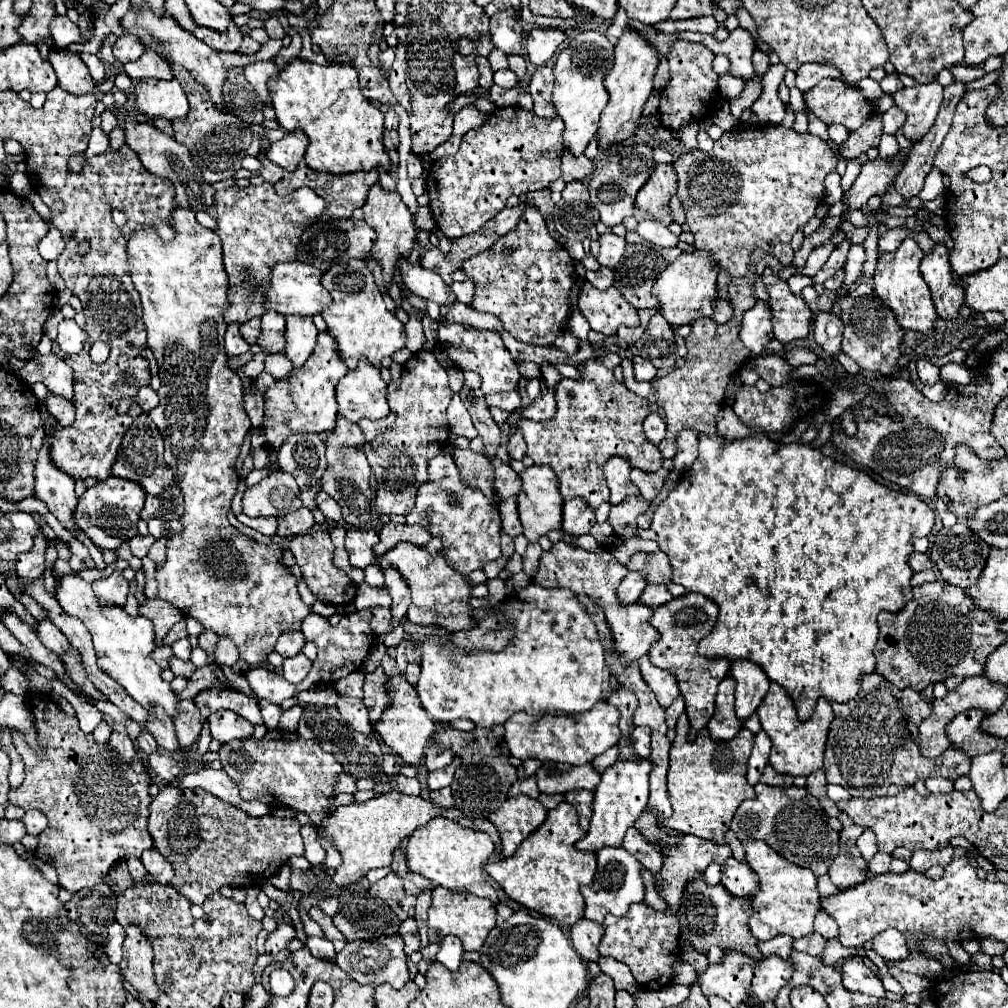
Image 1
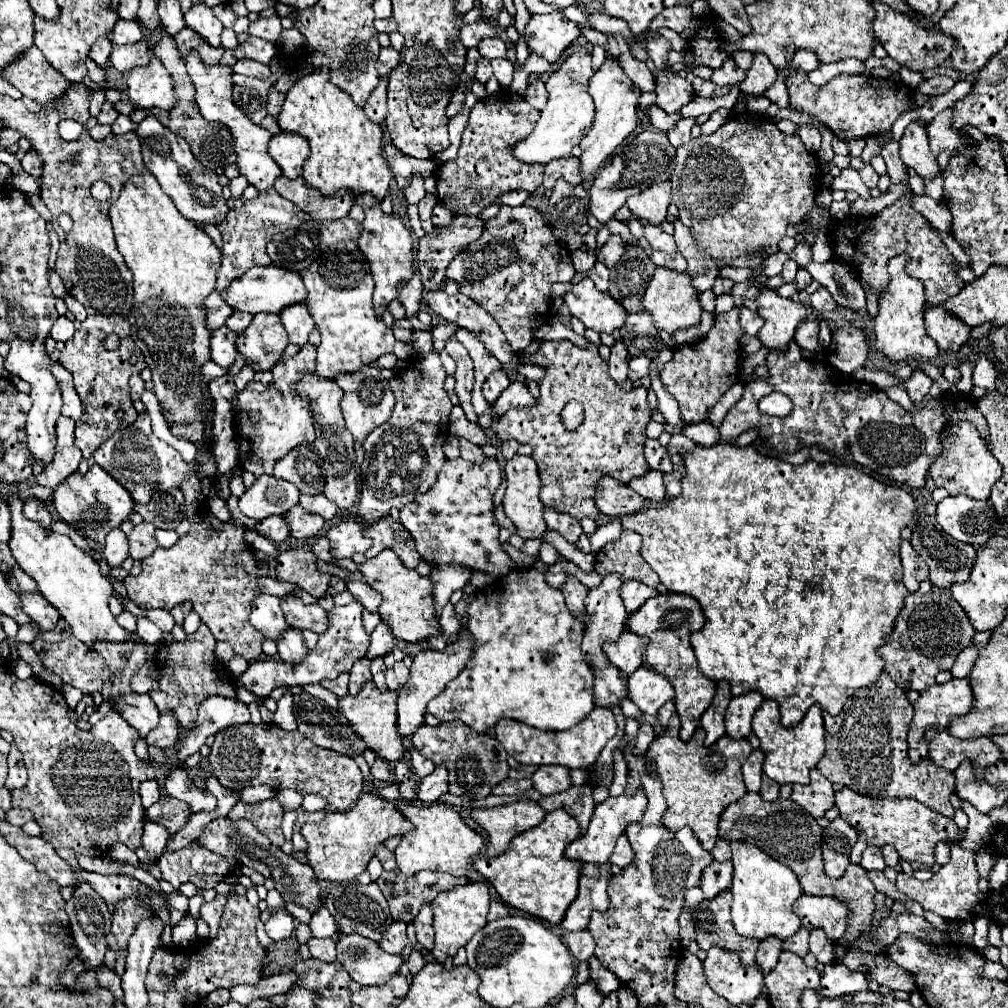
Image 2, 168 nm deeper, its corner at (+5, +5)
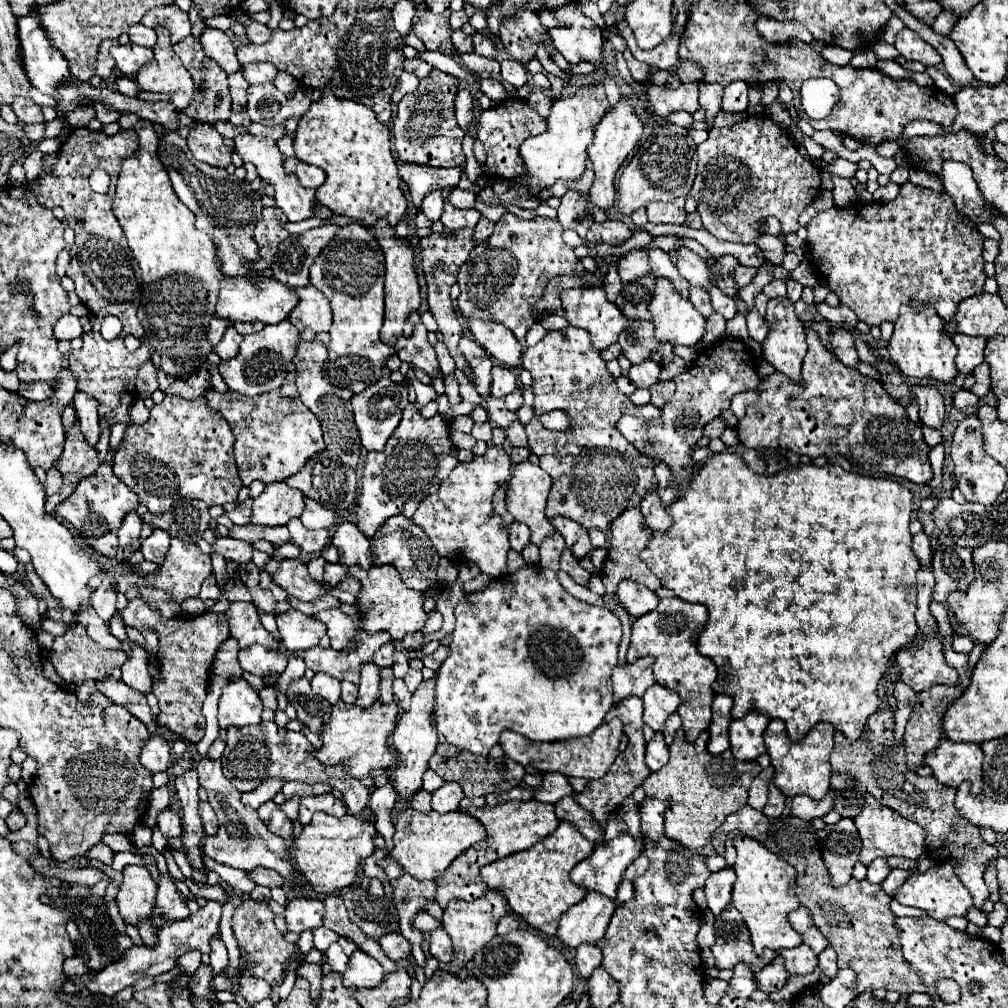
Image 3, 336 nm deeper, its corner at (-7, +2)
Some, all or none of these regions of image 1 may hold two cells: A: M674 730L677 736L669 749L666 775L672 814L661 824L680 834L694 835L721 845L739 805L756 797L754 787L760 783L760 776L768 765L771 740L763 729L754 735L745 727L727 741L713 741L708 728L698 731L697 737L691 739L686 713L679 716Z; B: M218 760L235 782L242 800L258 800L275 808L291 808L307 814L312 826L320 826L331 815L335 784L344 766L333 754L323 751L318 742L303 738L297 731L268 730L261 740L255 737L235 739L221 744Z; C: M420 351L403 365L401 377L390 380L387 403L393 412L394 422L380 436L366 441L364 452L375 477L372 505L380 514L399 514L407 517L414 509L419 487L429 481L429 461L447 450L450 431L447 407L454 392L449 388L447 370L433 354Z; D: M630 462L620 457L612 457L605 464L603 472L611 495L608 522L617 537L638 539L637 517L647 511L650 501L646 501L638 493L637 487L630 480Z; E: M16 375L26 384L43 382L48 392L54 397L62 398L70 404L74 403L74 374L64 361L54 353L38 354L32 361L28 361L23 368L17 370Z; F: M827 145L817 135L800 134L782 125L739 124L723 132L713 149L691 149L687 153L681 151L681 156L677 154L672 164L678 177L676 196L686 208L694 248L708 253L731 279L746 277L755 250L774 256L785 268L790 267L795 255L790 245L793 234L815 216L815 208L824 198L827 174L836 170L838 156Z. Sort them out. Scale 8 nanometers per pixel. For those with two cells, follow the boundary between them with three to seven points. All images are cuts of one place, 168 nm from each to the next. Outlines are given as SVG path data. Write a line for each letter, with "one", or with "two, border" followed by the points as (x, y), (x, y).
A: two, border (754, 735), (753, 744), (746, 762), (745, 774), (746, 781), (753, 787)
B: one
C: one
D: two, border (639, 495), (630, 495), (622, 501), (611, 505)
E: one
F: one

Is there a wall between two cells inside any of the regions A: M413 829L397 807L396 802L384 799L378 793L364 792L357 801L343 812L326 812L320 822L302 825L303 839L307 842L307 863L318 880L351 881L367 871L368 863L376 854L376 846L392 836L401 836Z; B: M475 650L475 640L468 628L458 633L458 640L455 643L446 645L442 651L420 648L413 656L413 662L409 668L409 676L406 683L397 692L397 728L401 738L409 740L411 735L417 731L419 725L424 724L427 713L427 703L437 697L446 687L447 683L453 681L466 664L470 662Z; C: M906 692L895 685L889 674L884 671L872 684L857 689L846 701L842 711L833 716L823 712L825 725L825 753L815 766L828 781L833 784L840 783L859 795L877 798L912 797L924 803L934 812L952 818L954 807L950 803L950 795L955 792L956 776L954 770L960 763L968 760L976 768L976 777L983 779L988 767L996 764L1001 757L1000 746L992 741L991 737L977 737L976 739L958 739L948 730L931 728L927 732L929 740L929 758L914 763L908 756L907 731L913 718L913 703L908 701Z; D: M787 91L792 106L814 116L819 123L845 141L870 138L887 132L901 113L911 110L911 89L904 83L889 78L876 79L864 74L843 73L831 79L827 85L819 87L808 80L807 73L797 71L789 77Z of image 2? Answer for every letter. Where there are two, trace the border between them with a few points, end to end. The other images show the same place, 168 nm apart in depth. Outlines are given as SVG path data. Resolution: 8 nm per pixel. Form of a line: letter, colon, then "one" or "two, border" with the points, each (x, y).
A: one
B: one
C: two, border (928, 759), (941, 766), (953, 771)
D: one

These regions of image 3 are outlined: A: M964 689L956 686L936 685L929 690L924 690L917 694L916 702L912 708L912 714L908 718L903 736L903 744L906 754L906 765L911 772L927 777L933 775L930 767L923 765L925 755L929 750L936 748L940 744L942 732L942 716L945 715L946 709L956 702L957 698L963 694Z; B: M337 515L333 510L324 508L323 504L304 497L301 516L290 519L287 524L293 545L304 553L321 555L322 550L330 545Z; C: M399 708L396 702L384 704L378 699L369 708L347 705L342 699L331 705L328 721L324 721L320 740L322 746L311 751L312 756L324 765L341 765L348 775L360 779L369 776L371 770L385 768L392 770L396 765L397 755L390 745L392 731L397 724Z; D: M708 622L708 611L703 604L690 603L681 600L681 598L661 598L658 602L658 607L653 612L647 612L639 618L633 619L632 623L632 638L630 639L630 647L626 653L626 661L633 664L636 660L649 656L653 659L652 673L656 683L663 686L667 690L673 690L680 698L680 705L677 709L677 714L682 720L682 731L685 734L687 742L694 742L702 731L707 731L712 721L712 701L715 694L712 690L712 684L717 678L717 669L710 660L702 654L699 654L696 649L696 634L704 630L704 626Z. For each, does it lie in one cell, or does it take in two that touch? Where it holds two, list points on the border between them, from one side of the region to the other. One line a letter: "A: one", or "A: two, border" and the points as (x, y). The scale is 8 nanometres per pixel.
A: one
B: two, border (299, 517), (299, 520), (310, 529), (327, 528), (330, 531)
C: one
D: one

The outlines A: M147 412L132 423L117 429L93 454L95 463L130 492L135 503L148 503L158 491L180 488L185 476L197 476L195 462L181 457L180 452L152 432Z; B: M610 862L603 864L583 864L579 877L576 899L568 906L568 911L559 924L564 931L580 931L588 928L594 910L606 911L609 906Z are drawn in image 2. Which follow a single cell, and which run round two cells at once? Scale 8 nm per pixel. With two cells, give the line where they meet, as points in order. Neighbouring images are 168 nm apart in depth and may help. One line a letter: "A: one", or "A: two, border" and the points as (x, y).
A: one
B: one

